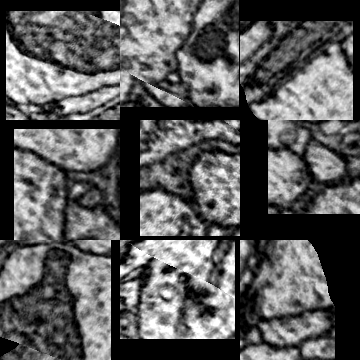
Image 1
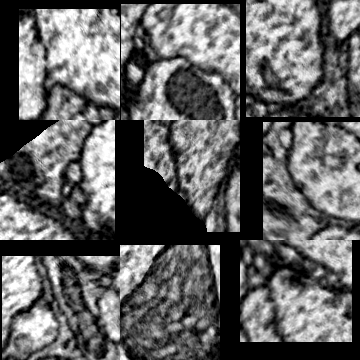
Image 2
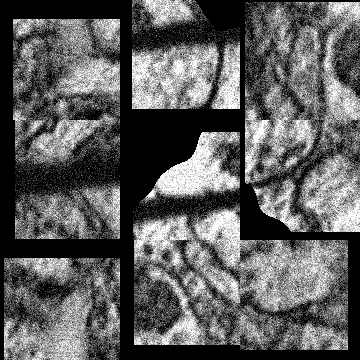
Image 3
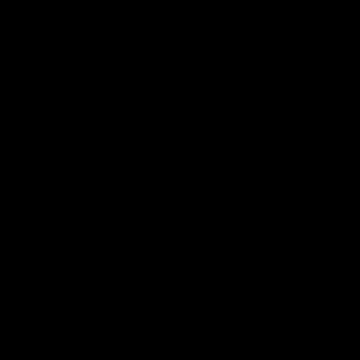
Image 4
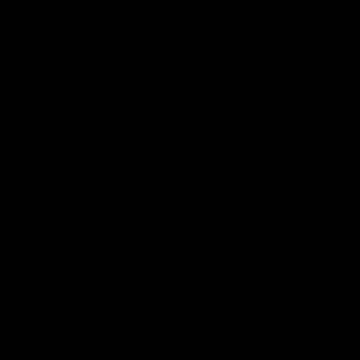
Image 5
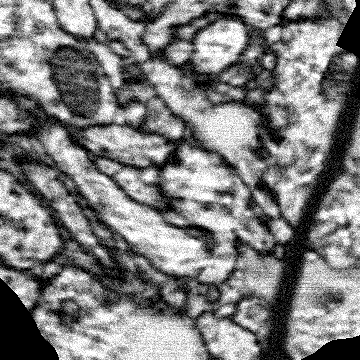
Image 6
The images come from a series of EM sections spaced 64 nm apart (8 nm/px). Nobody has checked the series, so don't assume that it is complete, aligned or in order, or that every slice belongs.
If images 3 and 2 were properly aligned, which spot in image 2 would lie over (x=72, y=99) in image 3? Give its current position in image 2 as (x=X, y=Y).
(x=287, y=248)

